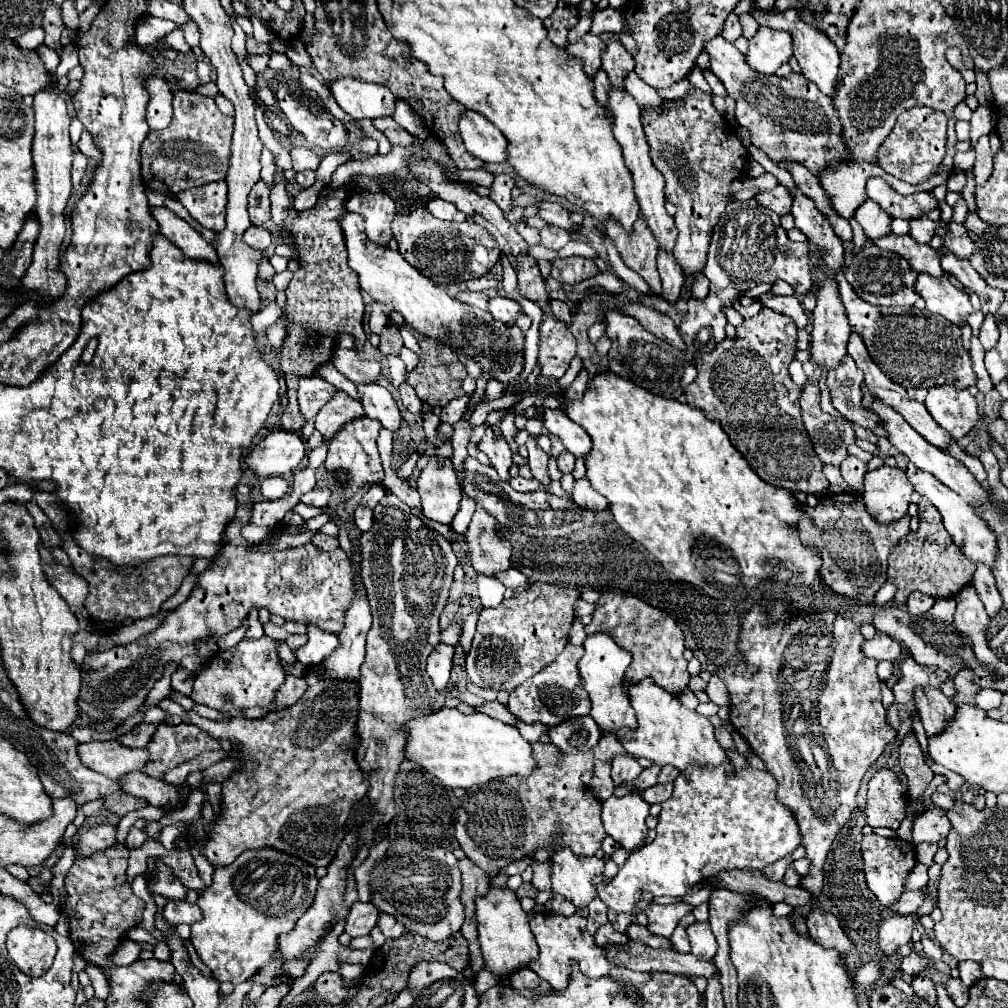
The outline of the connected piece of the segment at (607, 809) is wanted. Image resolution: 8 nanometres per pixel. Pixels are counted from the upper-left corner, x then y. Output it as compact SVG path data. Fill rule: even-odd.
M641 793L625 795L625 797L609 797L603 801L601 819L605 825L605 831L623 845L623 849L631 851L637 849L645 835L647 825L645 819L649 815L649 803L643 801Z

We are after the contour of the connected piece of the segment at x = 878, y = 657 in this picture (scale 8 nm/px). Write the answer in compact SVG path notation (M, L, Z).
M875 633L873 639L863 641L861 651L865 653L865 657L875 659L875 661L897 661L901 655L901 645L897 641L893 641L889 635L883 633Z

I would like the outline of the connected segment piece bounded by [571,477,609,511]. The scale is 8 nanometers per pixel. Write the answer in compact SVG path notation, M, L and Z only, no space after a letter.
M579 479L579 481L575 481L575 489L573 489L573 501L579 505L579 507L585 507L585 509L593 509L593 511L605 511L605 509L609 509L609 503L605 501L605 497L603 495L599 495L593 487L591 487L591 483L589 483L589 479Z

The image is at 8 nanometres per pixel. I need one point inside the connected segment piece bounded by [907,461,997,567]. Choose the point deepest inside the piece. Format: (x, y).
(971, 533)

